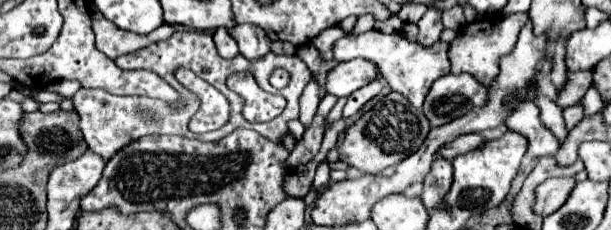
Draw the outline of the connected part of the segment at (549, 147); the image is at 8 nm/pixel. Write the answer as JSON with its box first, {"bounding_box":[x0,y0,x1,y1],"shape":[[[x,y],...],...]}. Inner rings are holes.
{"bounding_box":[506,99,560,157],"shape":[[[532,99],[520,101],[514,113],[506,117],[506,127],[516,131],[528,139],[528,155],[542,157],[542,155],[556,155],[560,149],[560,141],[546,129],[540,121],[540,109],[534,105]]]}

